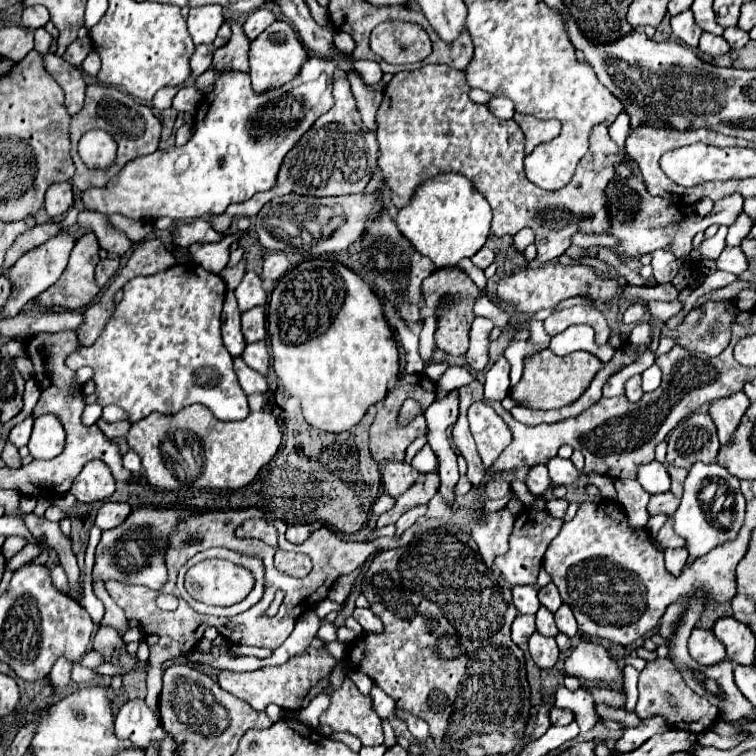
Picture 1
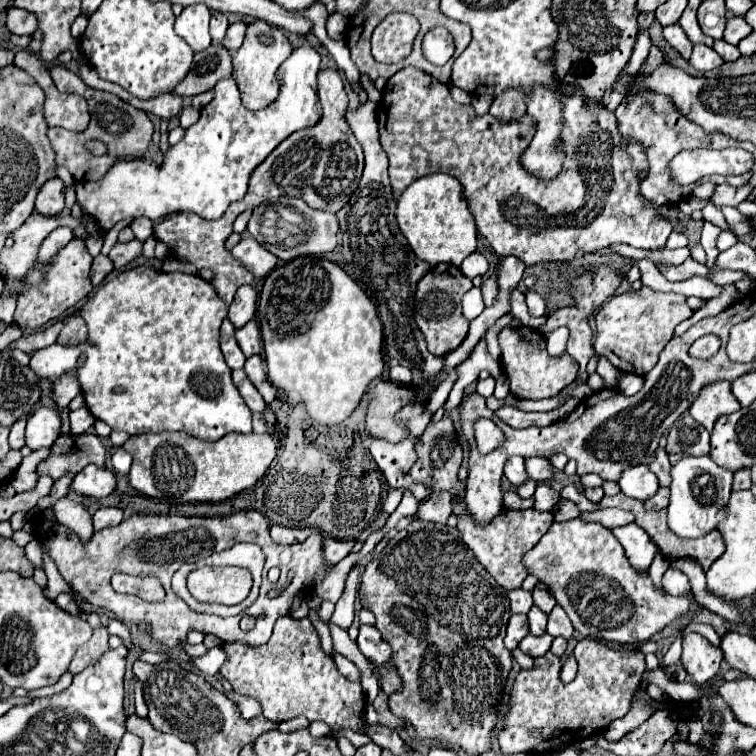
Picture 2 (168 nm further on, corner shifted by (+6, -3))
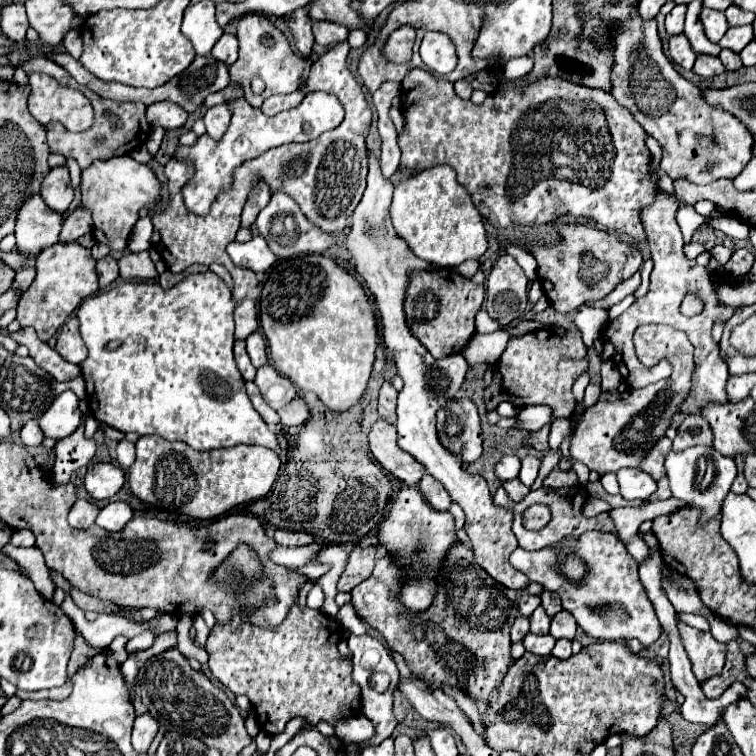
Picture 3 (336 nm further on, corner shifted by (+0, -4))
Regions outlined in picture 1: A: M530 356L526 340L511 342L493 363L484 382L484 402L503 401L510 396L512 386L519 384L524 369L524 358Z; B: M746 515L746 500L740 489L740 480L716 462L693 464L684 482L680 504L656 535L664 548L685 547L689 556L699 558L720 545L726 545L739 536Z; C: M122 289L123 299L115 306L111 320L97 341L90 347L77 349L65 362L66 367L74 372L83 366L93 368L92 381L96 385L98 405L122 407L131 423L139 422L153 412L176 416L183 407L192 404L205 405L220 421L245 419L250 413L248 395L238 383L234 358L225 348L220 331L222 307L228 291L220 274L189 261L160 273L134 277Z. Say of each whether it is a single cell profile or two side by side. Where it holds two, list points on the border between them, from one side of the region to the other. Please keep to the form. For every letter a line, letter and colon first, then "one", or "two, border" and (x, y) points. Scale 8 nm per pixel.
A: two, border (504, 353), (509, 365), (509, 383), (511, 386)
B: two, border (672, 518), (673, 530), (684, 541), (684, 545)
C: one

